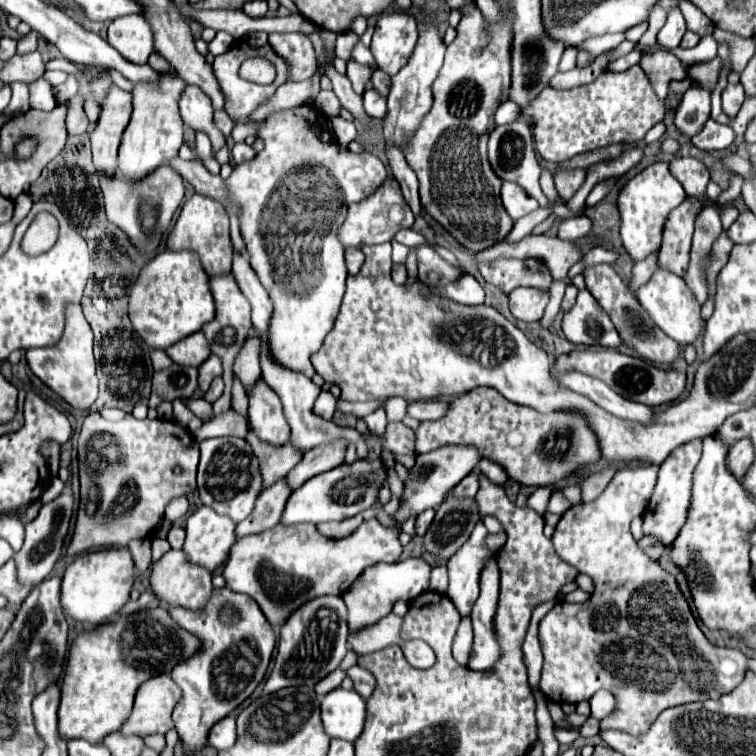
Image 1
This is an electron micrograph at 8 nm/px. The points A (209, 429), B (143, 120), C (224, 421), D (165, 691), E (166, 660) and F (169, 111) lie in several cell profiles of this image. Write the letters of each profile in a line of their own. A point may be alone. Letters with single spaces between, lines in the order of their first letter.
A C
B F
D
E

